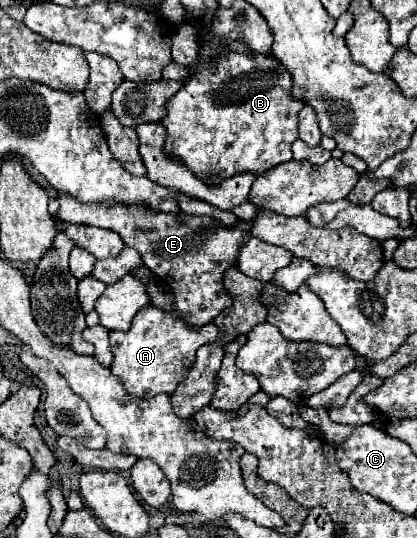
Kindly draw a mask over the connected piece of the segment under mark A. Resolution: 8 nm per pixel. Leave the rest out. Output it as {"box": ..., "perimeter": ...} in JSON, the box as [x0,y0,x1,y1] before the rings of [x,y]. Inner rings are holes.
{"box":[109,306,217,398],"perimeter":[[[145,306],[135,314],[127,332],[113,330],[109,334],[113,364],[111,372],[121,380],[125,390],[139,398],[153,398],[157,394],[173,394],[177,384],[183,382],[195,362],[195,352],[207,342],[217,338],[213,322],[201,328],[189,328],[181,318],[167,314],[155,306]]]}

